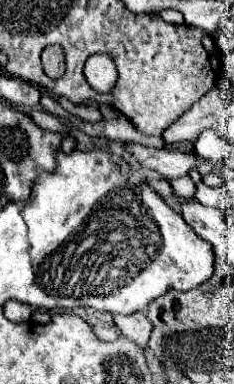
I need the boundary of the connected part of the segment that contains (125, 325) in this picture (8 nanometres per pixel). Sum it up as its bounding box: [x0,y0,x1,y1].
[113,311,153,347]

